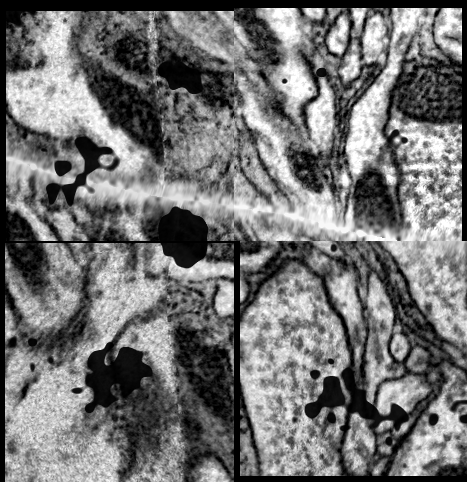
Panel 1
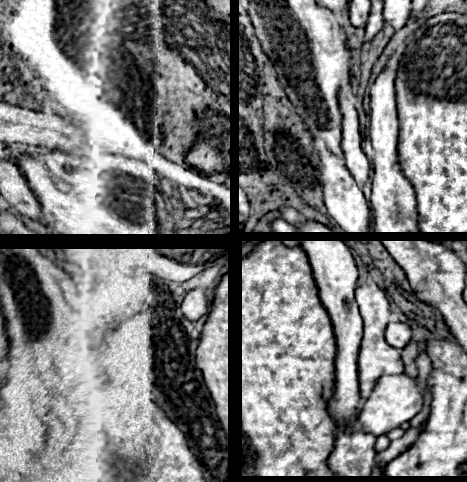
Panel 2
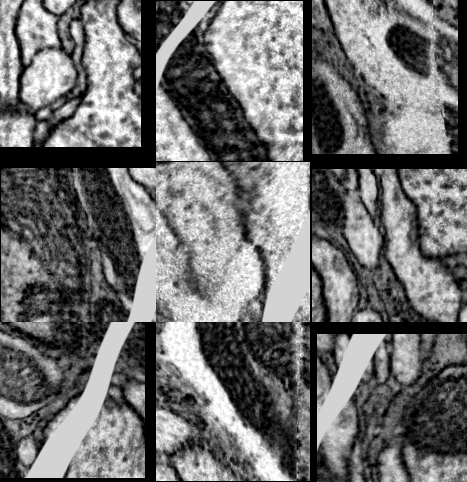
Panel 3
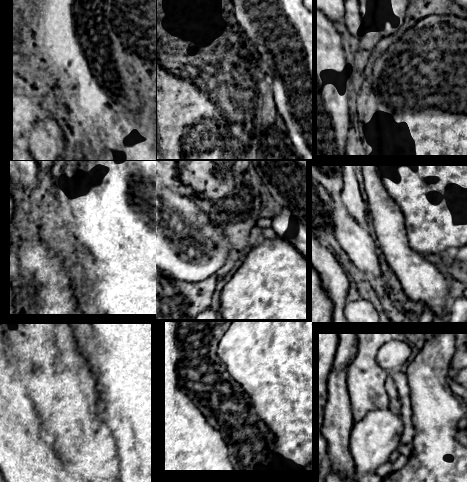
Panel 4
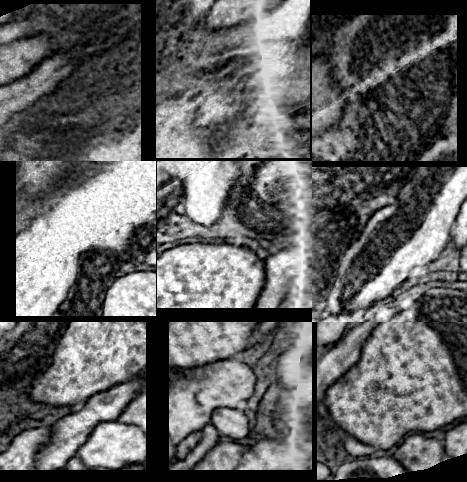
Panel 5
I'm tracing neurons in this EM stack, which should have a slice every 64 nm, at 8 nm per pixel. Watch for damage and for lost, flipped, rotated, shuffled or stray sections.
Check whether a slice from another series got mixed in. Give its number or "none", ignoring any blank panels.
none

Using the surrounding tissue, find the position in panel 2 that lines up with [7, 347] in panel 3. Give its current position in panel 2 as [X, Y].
[179, 189]

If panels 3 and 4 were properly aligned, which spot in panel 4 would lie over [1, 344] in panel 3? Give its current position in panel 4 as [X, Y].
[178, 198]

